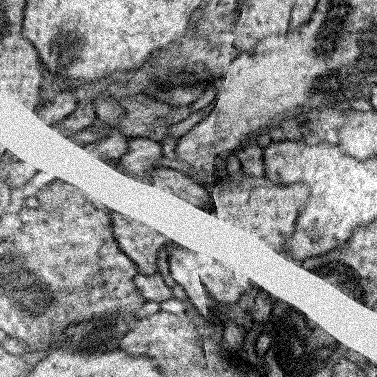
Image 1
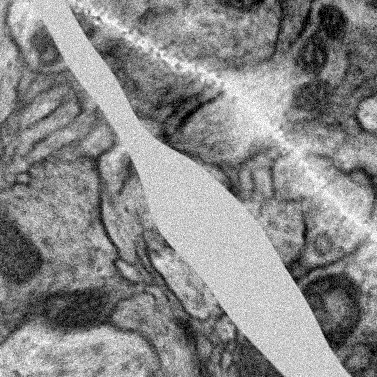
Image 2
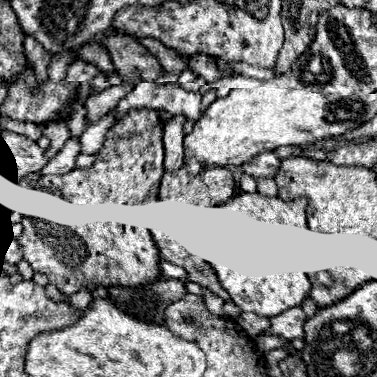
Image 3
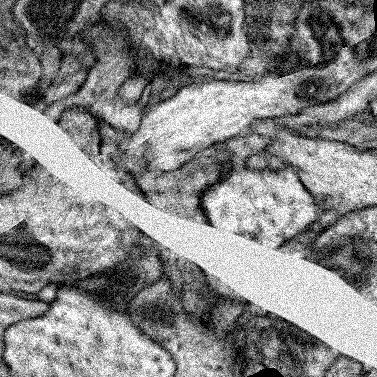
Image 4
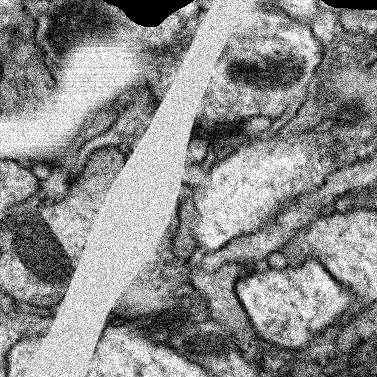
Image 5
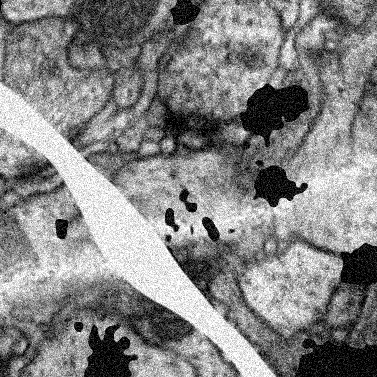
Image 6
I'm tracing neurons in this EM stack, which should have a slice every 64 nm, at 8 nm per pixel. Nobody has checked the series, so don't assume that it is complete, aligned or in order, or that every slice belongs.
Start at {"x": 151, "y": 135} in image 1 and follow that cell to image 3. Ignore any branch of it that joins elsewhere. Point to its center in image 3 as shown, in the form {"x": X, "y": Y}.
{"x": 135, "y": 65}

